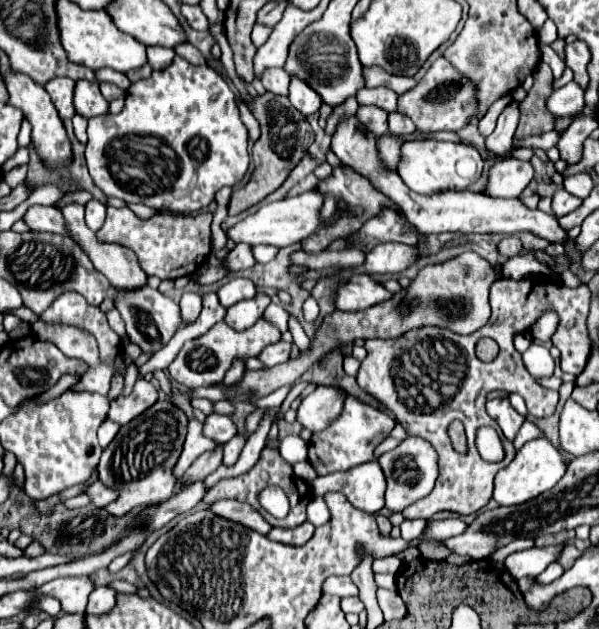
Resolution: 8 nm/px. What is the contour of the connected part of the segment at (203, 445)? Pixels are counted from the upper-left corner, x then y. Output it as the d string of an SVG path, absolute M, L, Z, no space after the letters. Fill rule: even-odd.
M190 420L188 422L188 436L186 436L186 442L184 442L184 450L182 450L182 456L180 456L180 460L178 460L176 468L174 468L174 474L180 478L200 454L204 454L206 450L216 450L216 448L218 448L218 442L214 442L214 440L204 436L202 422Z

